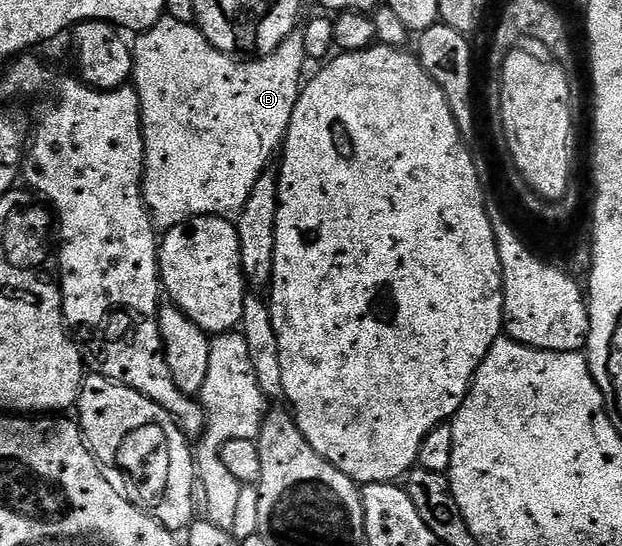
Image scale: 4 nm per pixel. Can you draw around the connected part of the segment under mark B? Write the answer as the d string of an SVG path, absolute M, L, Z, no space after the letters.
M170 17L157 20L148 31L142 32L134 40L133 54L135 69L133 72L133 86L139 95L139 108L143 122L143 200L151 221L160 232L166 233L186 219L195 219L198 215L222 215L224 217L238 217L245 209L245 201L249 201L249 193L253 193L253 185L257 185L264 171L272 166L271 158L276 158L287 137L287 130L293 117L293 109L299 100L301 84L304 82L303 66L309 63L305 53L305 41L302 30L297 29L281 44L272 55L252 58L250 61L240 61L227 55L224 51L216 51L211 42L205 38L195 23L182 23Z

